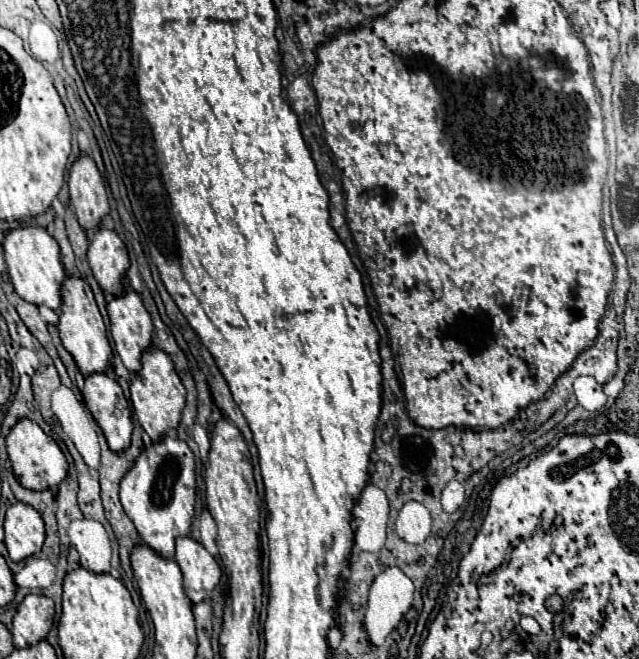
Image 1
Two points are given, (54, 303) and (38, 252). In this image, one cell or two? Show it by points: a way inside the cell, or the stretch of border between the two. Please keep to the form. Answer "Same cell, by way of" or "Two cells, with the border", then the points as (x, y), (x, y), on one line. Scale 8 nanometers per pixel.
Same cell, by way of (38, 275)

